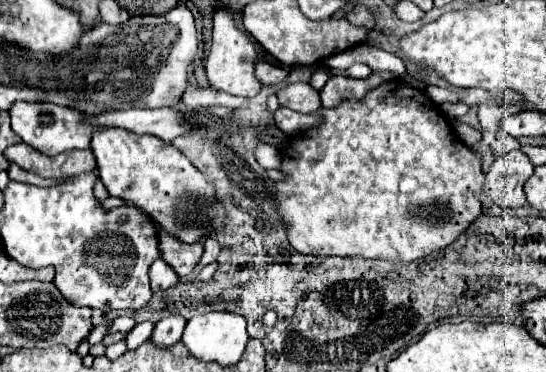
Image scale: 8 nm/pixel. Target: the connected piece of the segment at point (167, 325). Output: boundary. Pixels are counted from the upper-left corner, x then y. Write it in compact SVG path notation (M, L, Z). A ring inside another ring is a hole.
M176 314L166 316L154 326L150 340L156 348L170 348L176 342L180 342L184 326L186 326L186 320L182 316L176 316Z

